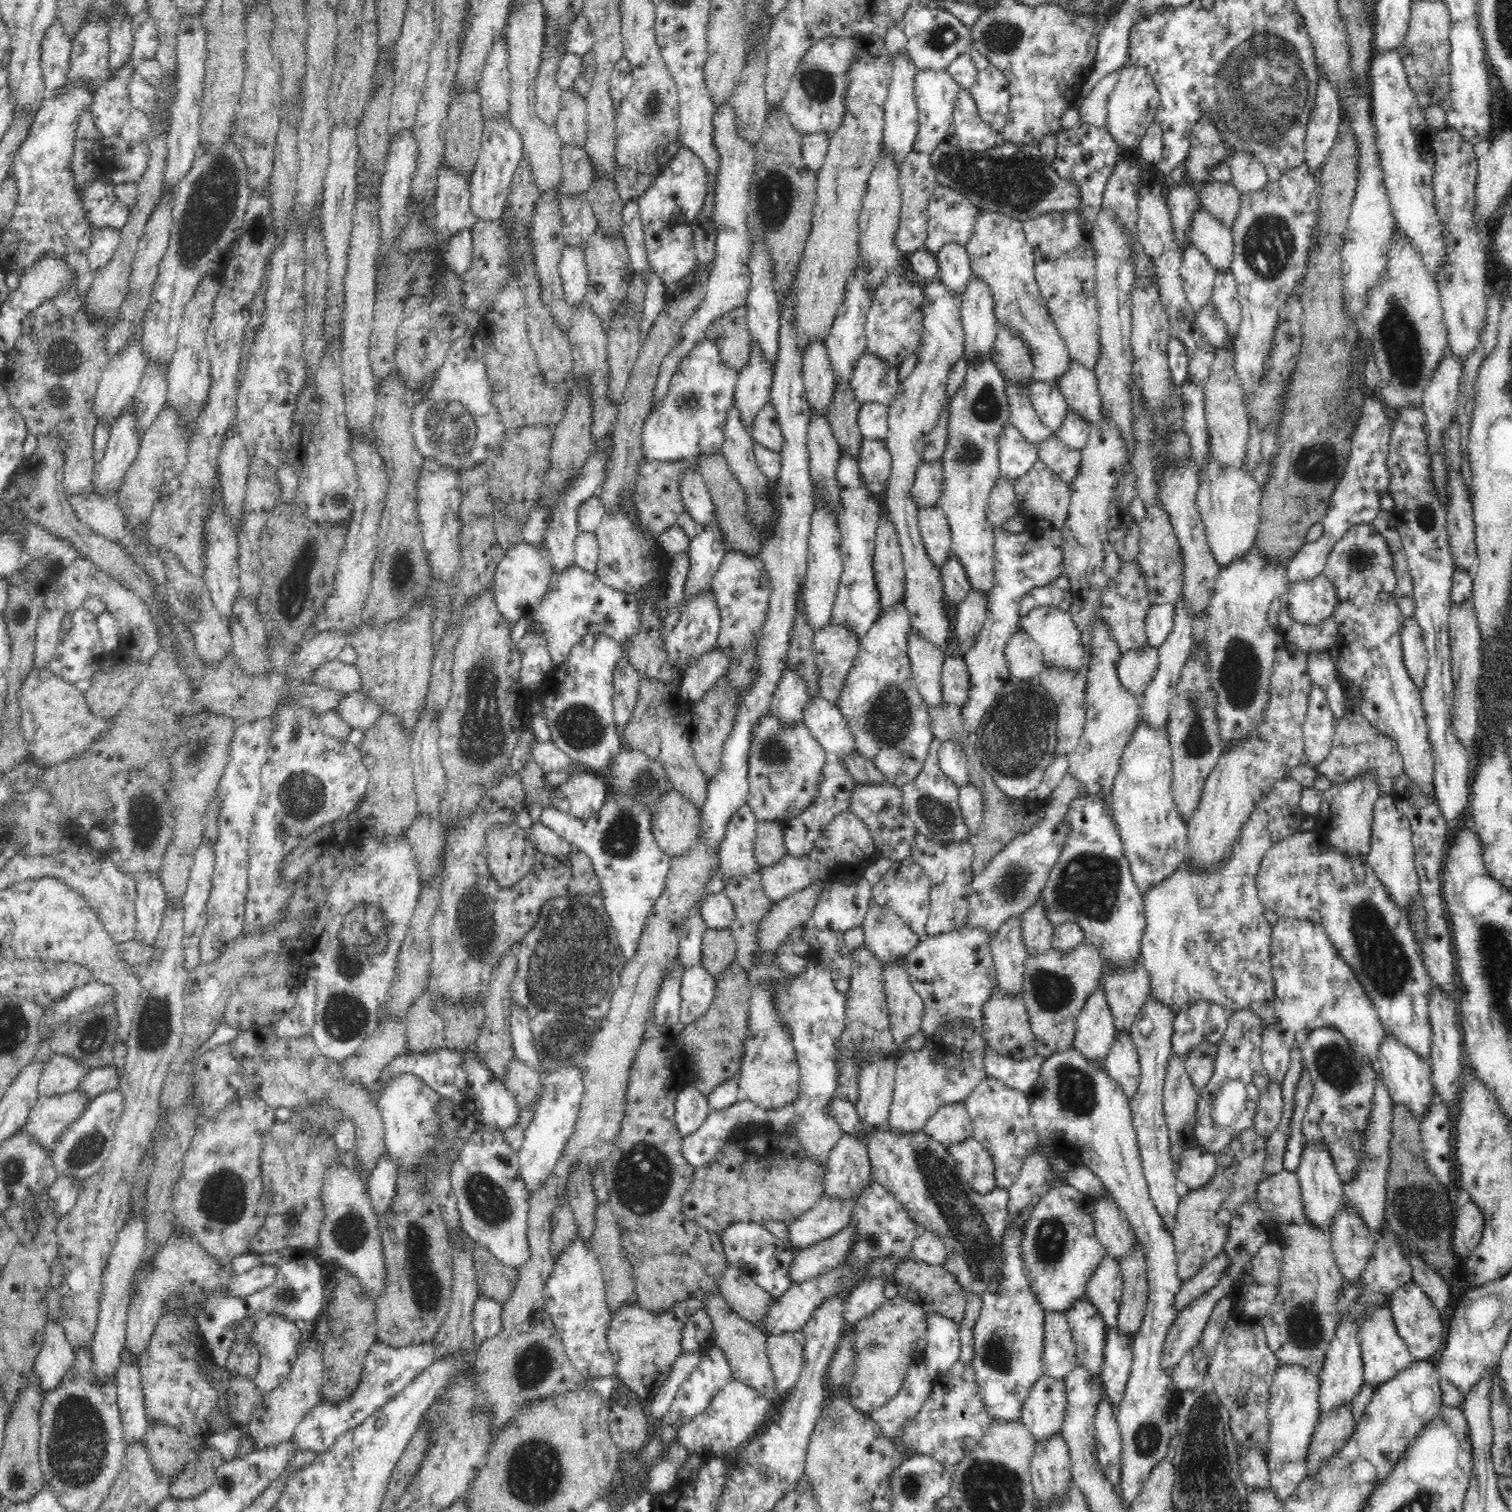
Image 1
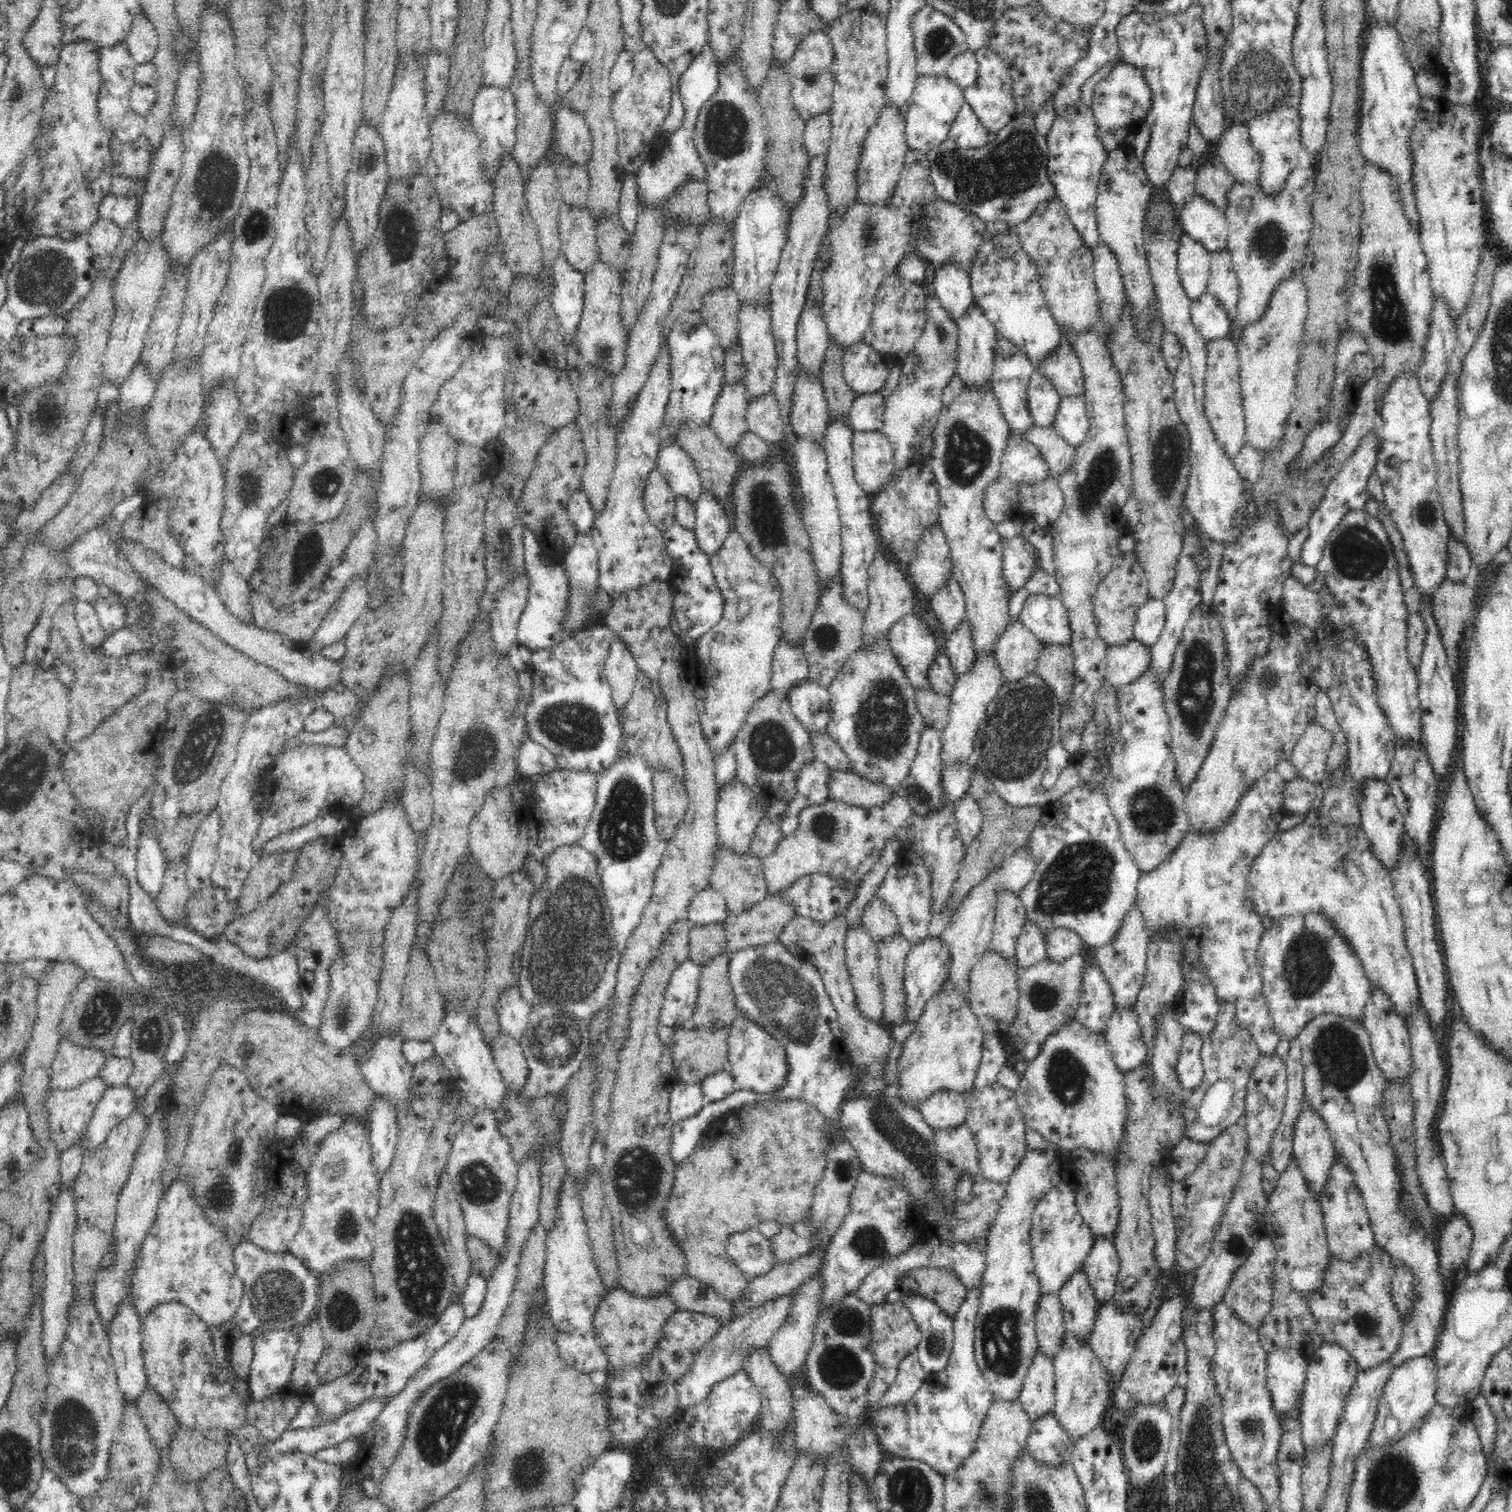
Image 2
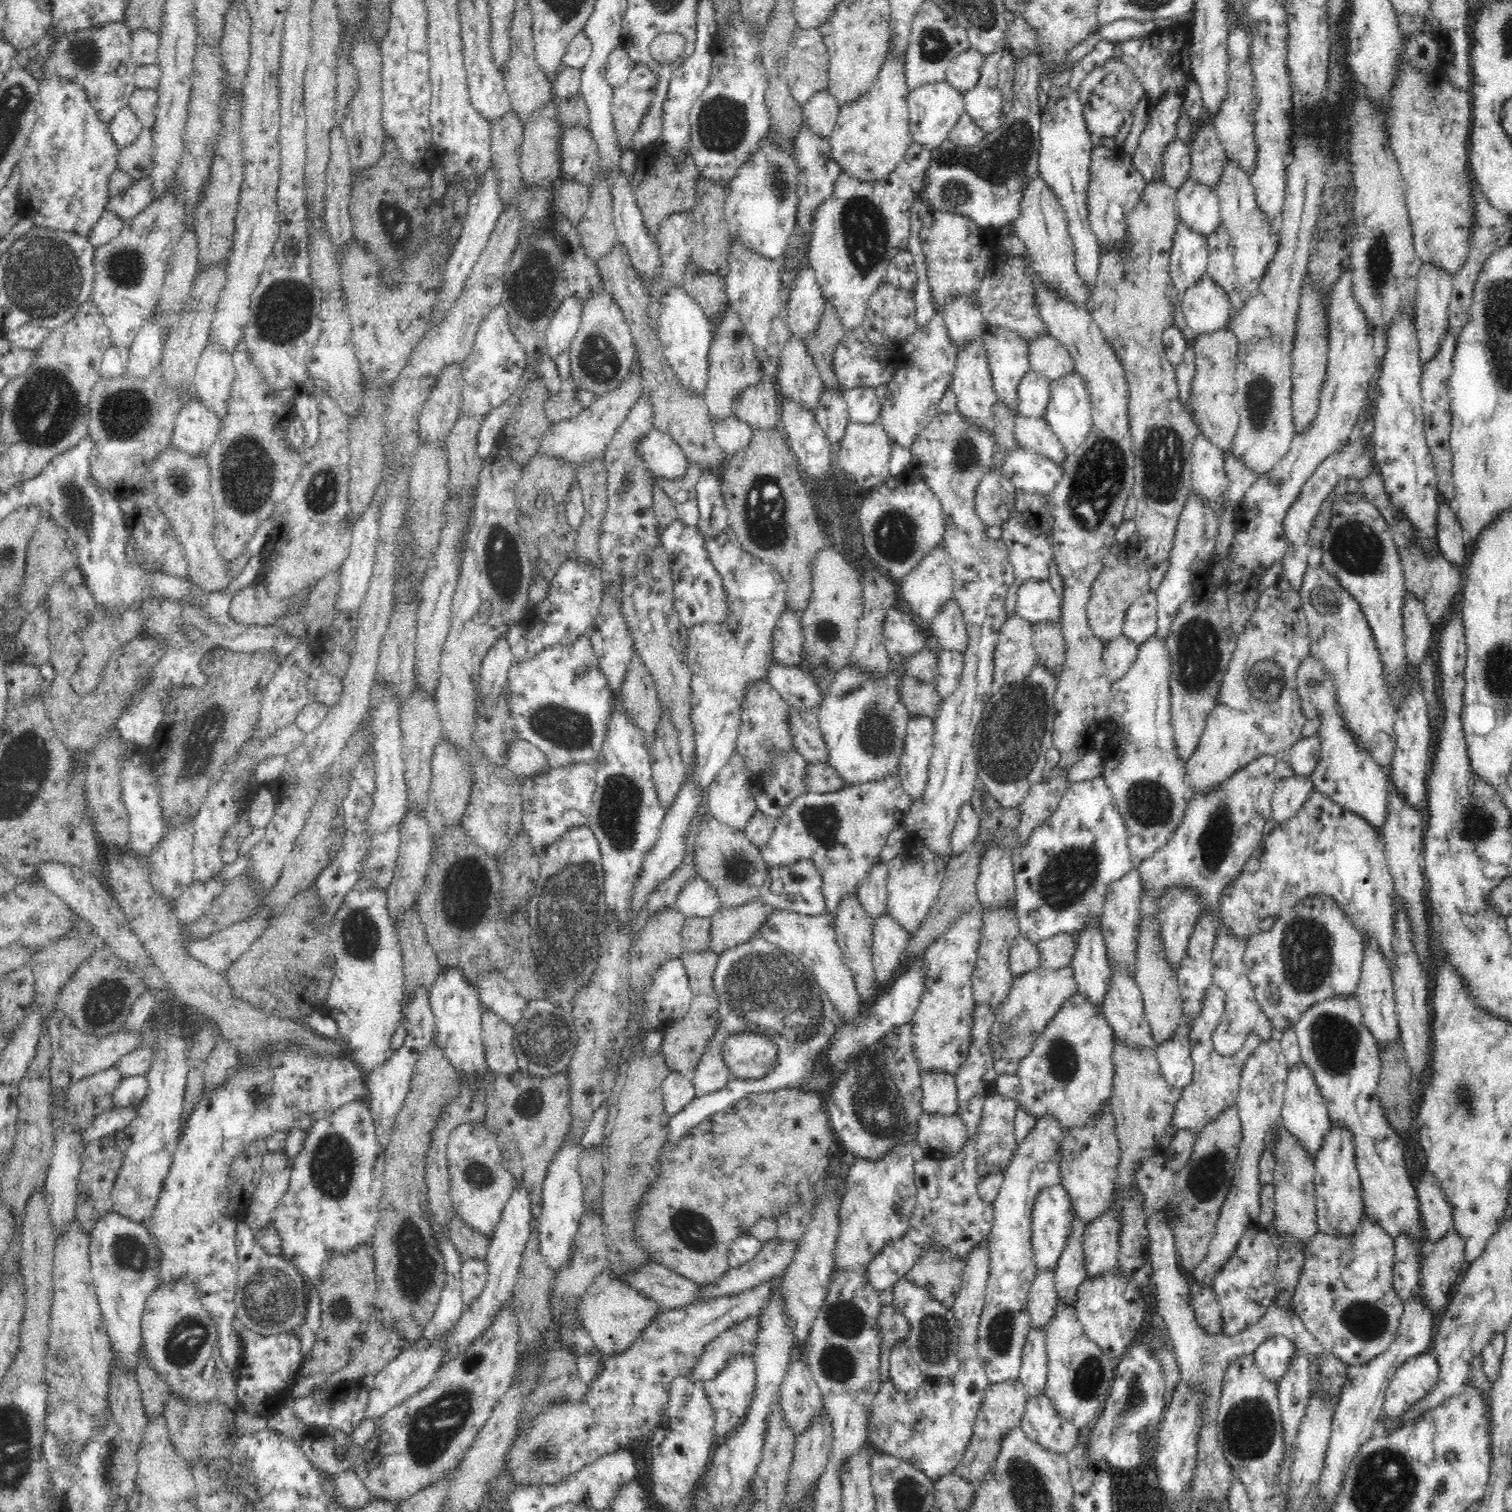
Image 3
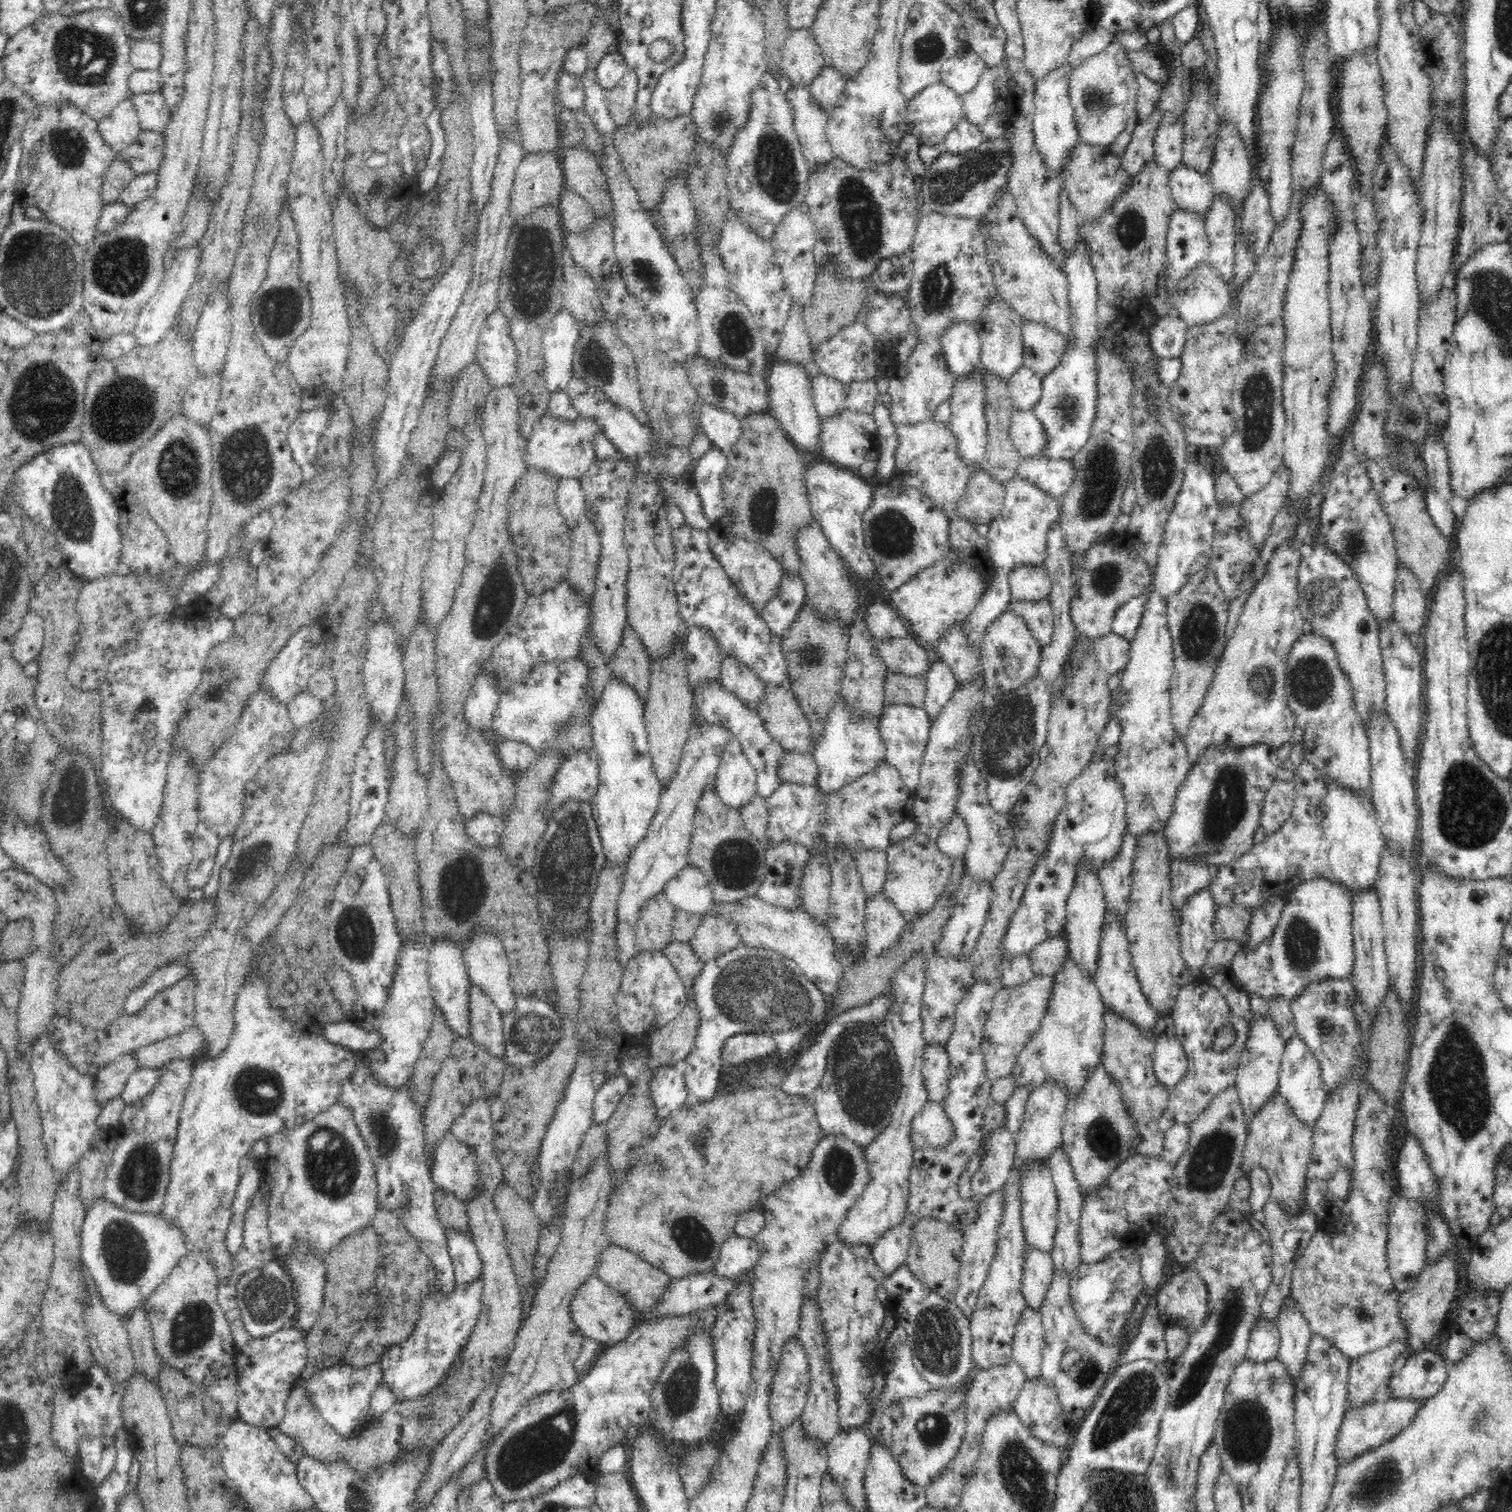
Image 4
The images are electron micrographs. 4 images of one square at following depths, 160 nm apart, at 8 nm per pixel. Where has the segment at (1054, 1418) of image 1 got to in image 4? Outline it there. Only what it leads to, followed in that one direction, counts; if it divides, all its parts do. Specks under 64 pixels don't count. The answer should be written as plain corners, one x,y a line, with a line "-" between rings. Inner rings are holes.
1026,1305
1016,1323
1011,1346
1013,1358
1022,1367
1026,1378
1041,1375
1044,1332
1040,1311

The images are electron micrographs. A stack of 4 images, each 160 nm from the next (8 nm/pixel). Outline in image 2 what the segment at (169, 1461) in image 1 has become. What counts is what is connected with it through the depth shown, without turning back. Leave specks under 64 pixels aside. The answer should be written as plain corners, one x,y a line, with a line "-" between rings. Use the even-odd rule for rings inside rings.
150,1386
140,1393
136,1403
156,1449
158,1451
162,1448
171,1449
171,1442
179,1427
179,1422
170,1411
168,1403

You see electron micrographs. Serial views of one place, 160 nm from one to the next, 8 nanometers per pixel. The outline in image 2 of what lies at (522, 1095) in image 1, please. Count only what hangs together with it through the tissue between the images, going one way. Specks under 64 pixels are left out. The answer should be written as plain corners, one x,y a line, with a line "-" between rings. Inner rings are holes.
502,1031
494,1038
491,1052
506,1086
512,1091
522,1091
528,1078
529,1068
519,1042

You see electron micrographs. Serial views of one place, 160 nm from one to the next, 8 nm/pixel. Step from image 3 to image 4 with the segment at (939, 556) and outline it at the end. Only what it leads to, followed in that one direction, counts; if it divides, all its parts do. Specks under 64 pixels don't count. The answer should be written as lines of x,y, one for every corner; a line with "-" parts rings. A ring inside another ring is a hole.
945,559
893,590
890,598
897,615
910,624
913,637
925,644
938,642
954,623
964,621
973,611
982,593
983,578
978,570
956,568
953,562

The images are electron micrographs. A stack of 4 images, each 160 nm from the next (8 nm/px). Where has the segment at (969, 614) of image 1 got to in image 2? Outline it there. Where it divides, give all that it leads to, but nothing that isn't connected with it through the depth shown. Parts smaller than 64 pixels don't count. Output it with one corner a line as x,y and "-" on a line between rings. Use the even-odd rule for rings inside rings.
968,618
958,626
958,629
943,642
944,653
950,659
950,666
955,670
955,675
966,674
976,661
972,631
968,625

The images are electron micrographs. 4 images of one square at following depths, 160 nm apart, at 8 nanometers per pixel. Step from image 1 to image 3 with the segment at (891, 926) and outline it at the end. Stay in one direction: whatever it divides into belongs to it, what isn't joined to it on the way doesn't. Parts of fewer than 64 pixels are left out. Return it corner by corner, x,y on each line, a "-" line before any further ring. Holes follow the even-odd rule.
878,861
868,871
868,878
857,888
856,893
862,907
873,919
887,912
888,867
884,861

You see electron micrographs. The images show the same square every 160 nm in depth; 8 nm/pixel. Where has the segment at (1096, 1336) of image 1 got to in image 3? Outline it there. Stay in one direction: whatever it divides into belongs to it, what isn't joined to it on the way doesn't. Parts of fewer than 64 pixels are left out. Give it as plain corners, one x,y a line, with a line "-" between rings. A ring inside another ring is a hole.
1074,1211
1071,1231
1067,1238
1068,1244
1066,1244
1062,1255
1059,1256
1054,1270
1059,1300
1064,1301
1066,1305
1070,1305
1072,1308
1079,1286
1088,1277
1083,1252
1085,1226
1086,1223
1083,1223
1082,1219

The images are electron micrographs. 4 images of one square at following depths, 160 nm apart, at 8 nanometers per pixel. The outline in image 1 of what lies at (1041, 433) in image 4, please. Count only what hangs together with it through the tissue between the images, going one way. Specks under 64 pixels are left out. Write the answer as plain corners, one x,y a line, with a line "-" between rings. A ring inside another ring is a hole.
1056,432
1040,442
1037,449
1039,452
1039,460
1050,470
1053,470
1064,482
1071,483
1072,479
1076,478
1080,470
1081,450
1070,448
1058,438

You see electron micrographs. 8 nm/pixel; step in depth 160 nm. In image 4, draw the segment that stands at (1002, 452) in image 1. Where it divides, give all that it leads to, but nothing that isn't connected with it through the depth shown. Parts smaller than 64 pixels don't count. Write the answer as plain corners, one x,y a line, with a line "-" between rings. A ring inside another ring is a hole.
1023,458
1016,474
1030,480
1039,490
1055,500
1062,501
1074,482
1074,463
1070,460
1056,458

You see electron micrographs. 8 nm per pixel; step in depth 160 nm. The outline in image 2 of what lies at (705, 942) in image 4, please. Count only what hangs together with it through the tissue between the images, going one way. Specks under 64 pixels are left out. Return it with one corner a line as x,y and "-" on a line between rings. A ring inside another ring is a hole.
768,893
764,900
739,913
728,913
725,918
724,934
727,940
726,952
731,955
734,951
742,950
747,946
765,945
776,943
779,940
780,931
796,916
792,905
783,899
781,895

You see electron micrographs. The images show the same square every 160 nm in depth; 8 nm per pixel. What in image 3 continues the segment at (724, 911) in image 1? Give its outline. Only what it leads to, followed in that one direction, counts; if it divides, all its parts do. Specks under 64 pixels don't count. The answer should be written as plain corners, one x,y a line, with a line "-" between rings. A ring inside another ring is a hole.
698,874
692,877
678,893
674,907
685,918
700,917
710,920
710,917
721,909
719,899
712,883

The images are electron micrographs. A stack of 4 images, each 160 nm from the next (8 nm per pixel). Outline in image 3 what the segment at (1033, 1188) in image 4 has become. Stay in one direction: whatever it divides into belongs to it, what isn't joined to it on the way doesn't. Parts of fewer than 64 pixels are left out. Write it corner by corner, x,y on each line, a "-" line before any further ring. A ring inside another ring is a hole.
1062,1184
1043,1188
1038,1193
1031,1216
1031,1244
1037,1269
1055,1270
1059,1256
1068,1244
1073,1212
1070,1195

